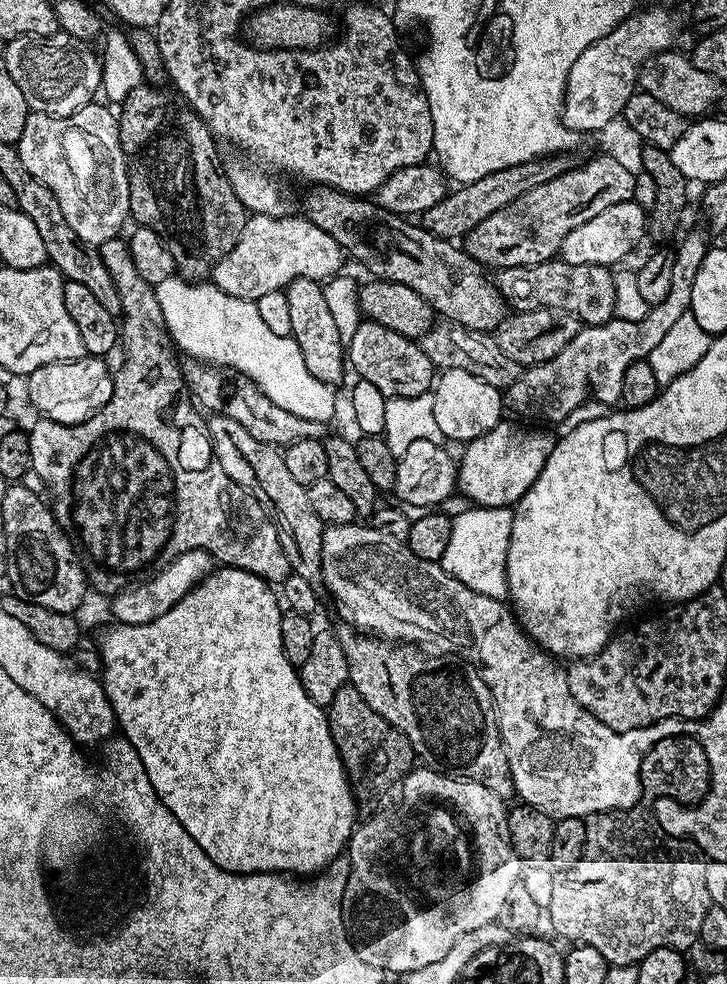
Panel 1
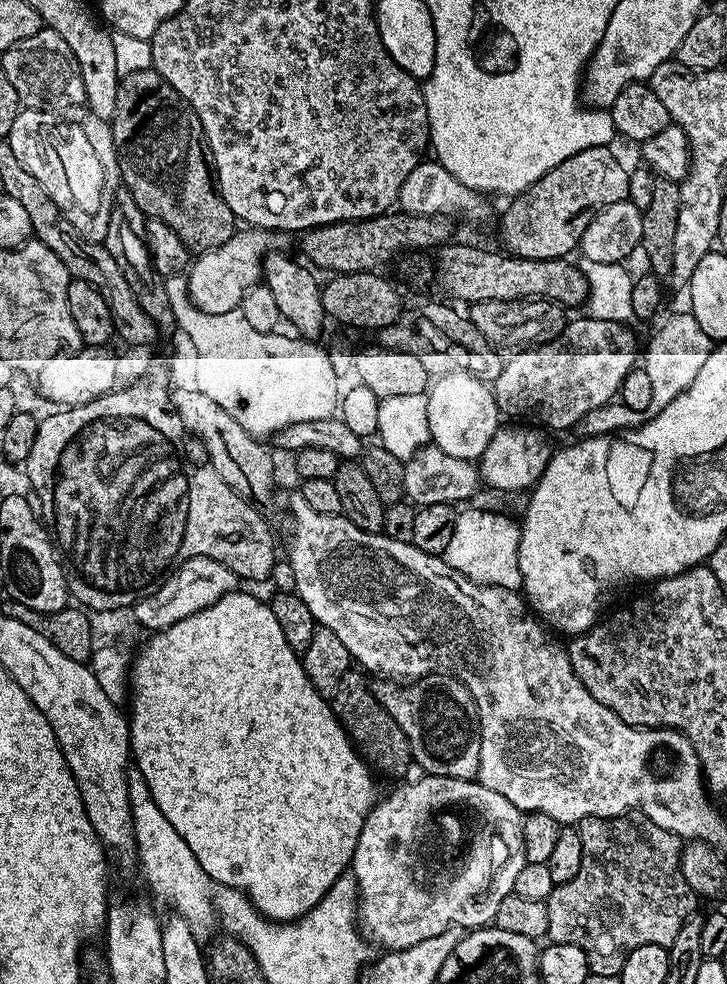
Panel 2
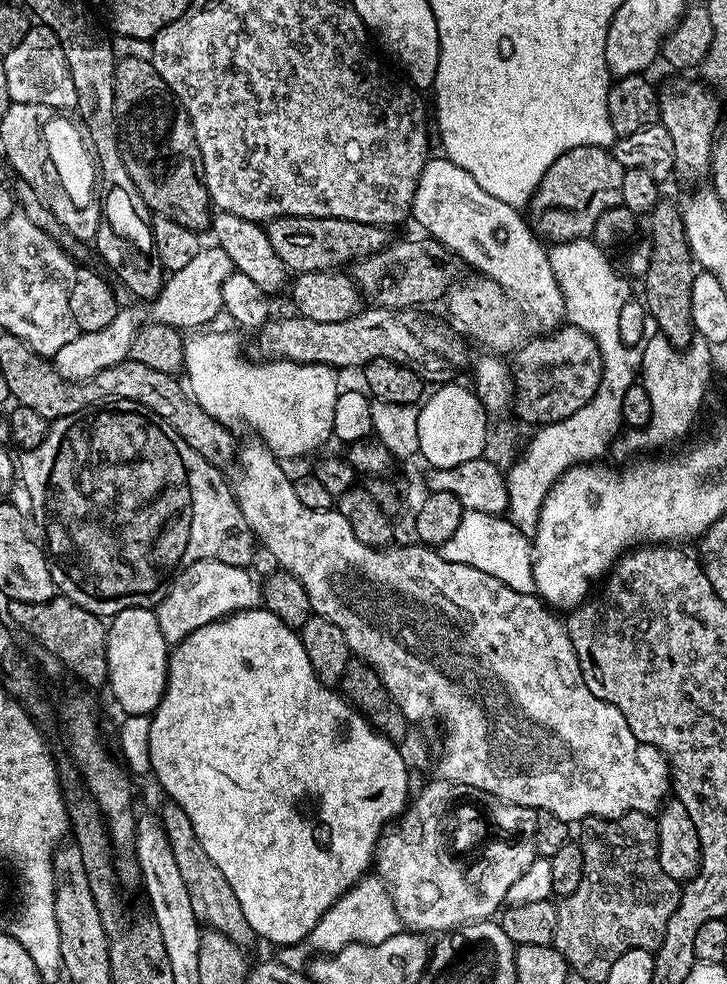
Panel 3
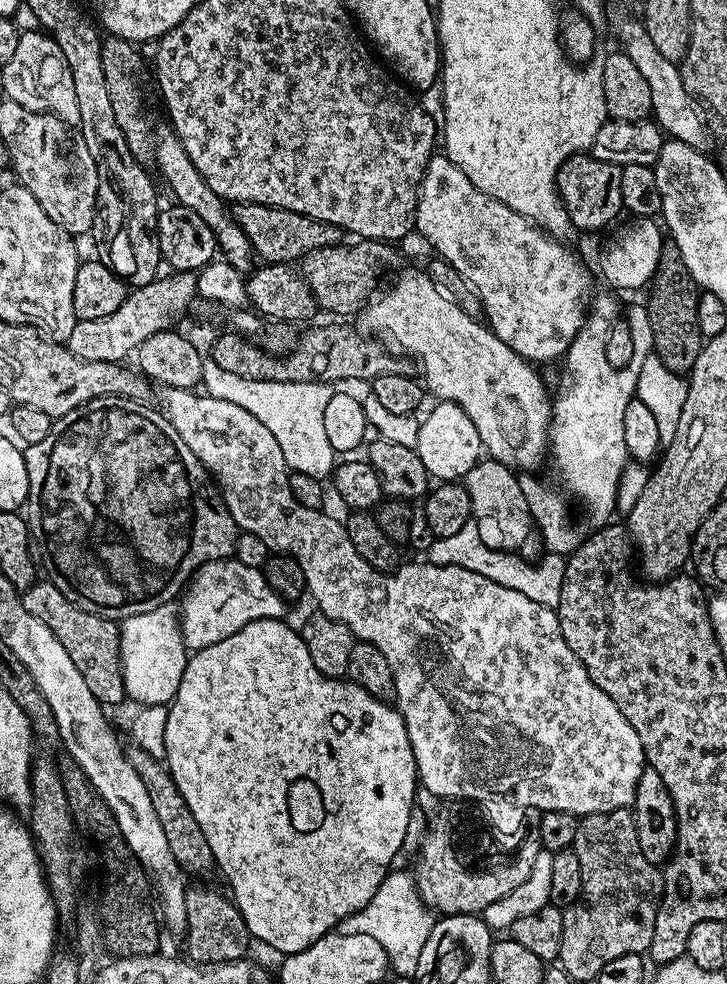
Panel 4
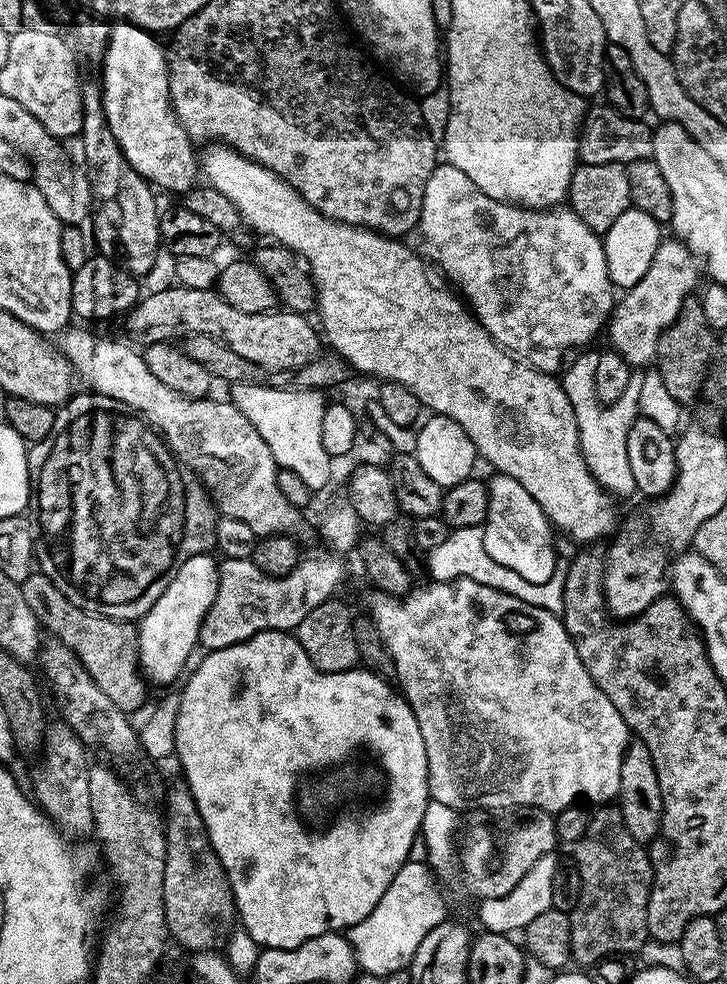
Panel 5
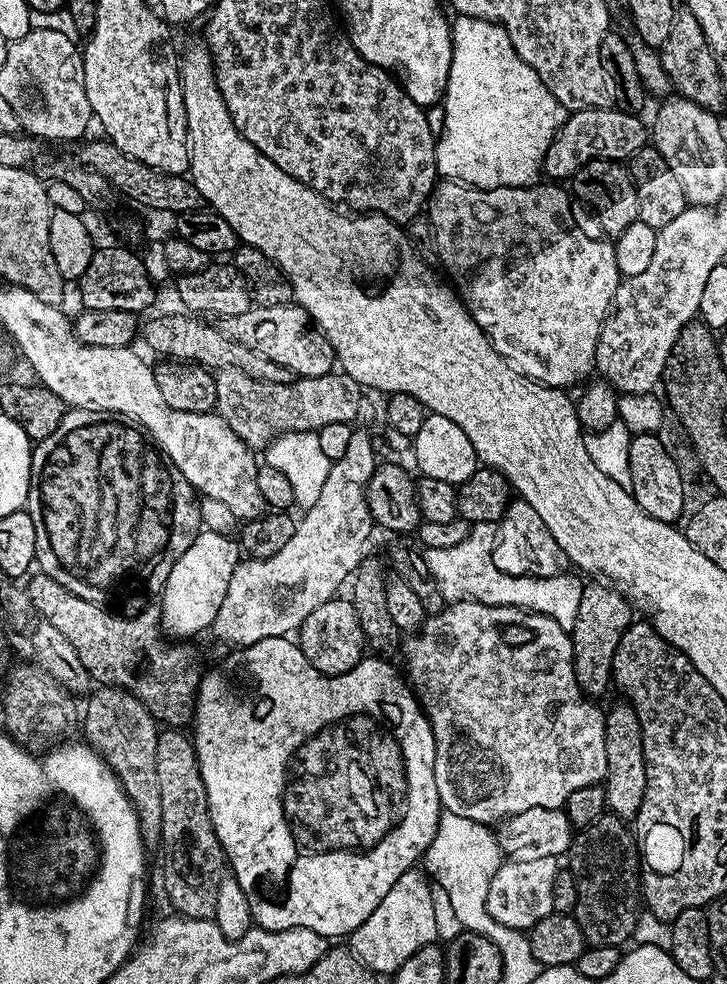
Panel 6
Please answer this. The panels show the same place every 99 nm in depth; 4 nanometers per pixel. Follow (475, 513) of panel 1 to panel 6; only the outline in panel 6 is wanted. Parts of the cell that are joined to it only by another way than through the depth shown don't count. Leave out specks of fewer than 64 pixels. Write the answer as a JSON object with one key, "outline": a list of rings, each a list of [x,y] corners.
{"outline":[[[473,524],[469,530],[468,537],[456,546],[445,549],[427,549],[424,552],[426,566],[430,566],[430,574],[438,582],[438,590],[444,595],[445,601],[453,600],[477,600],[483,604],[494,606],[514,606],[524,608],[527,612],[541,612],[544,616],[554,618],[558,626],[569,630],[574,626],[578,618],[578,602],[582,602],[585,581],[579,575],[561,574],[558,576],[511,576],[501,565],[494,562],[494,553],[498,551],[498,528],[496,524]]]}

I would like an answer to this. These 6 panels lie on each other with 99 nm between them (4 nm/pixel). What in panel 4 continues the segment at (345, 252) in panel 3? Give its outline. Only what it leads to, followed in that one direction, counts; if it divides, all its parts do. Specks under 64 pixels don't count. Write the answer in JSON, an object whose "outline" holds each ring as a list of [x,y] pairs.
{"outline":[[[236,204],[231,209],[230,215],[246,234],[251,251],[255,255],[257,252],[264,264],[291,265],[293,262],[303,260],[306,254],[310,254],[314,250],[331,248],[333,244],[341,243],[342,240],[342,230],[338,226],[327,224],[321,220],[315,220],[306,214],[291,212],[285,208],[275,208],[274,206],[266,206],[265,204]]]}

